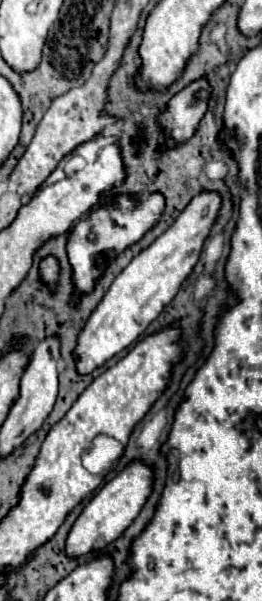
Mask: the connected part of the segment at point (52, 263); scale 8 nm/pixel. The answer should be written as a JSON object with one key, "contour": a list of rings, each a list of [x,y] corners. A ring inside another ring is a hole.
{"contour":[[[46,257],[40,263],[40,277],[46,285],[50,285],[50,287],[56,285],[56,281],[58,281],[58,261],[54,257]]]}

